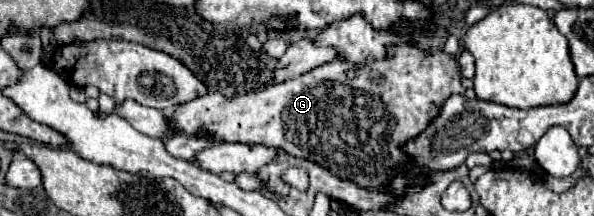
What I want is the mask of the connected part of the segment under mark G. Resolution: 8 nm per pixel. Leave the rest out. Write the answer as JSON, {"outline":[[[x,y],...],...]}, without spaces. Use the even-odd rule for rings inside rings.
{"outline":[[[391,44],[387,46],[385,58],[367,62],[363,66],[355,66],[347,60],[333,60],[299,78],[253,92],[243,92],[233,98],[225,98],[221,92],[209,92],[177,106],[169,116],[169,124],[173,134],[205,134],[215,142],[263,144],[291,156],[307,158],[315,164],[323,164],[335,176],[353,180],[363,188],[383,188],[403,164],[403,156],[399,156],[399,144],[411,136],[417,136],[439,114],[443,100],[447,100],[451,94],[465,94],[455,56],[443,50],[425,52],[415,44]],[[349,70],[355,70],[355,76],[349,76]]]}

